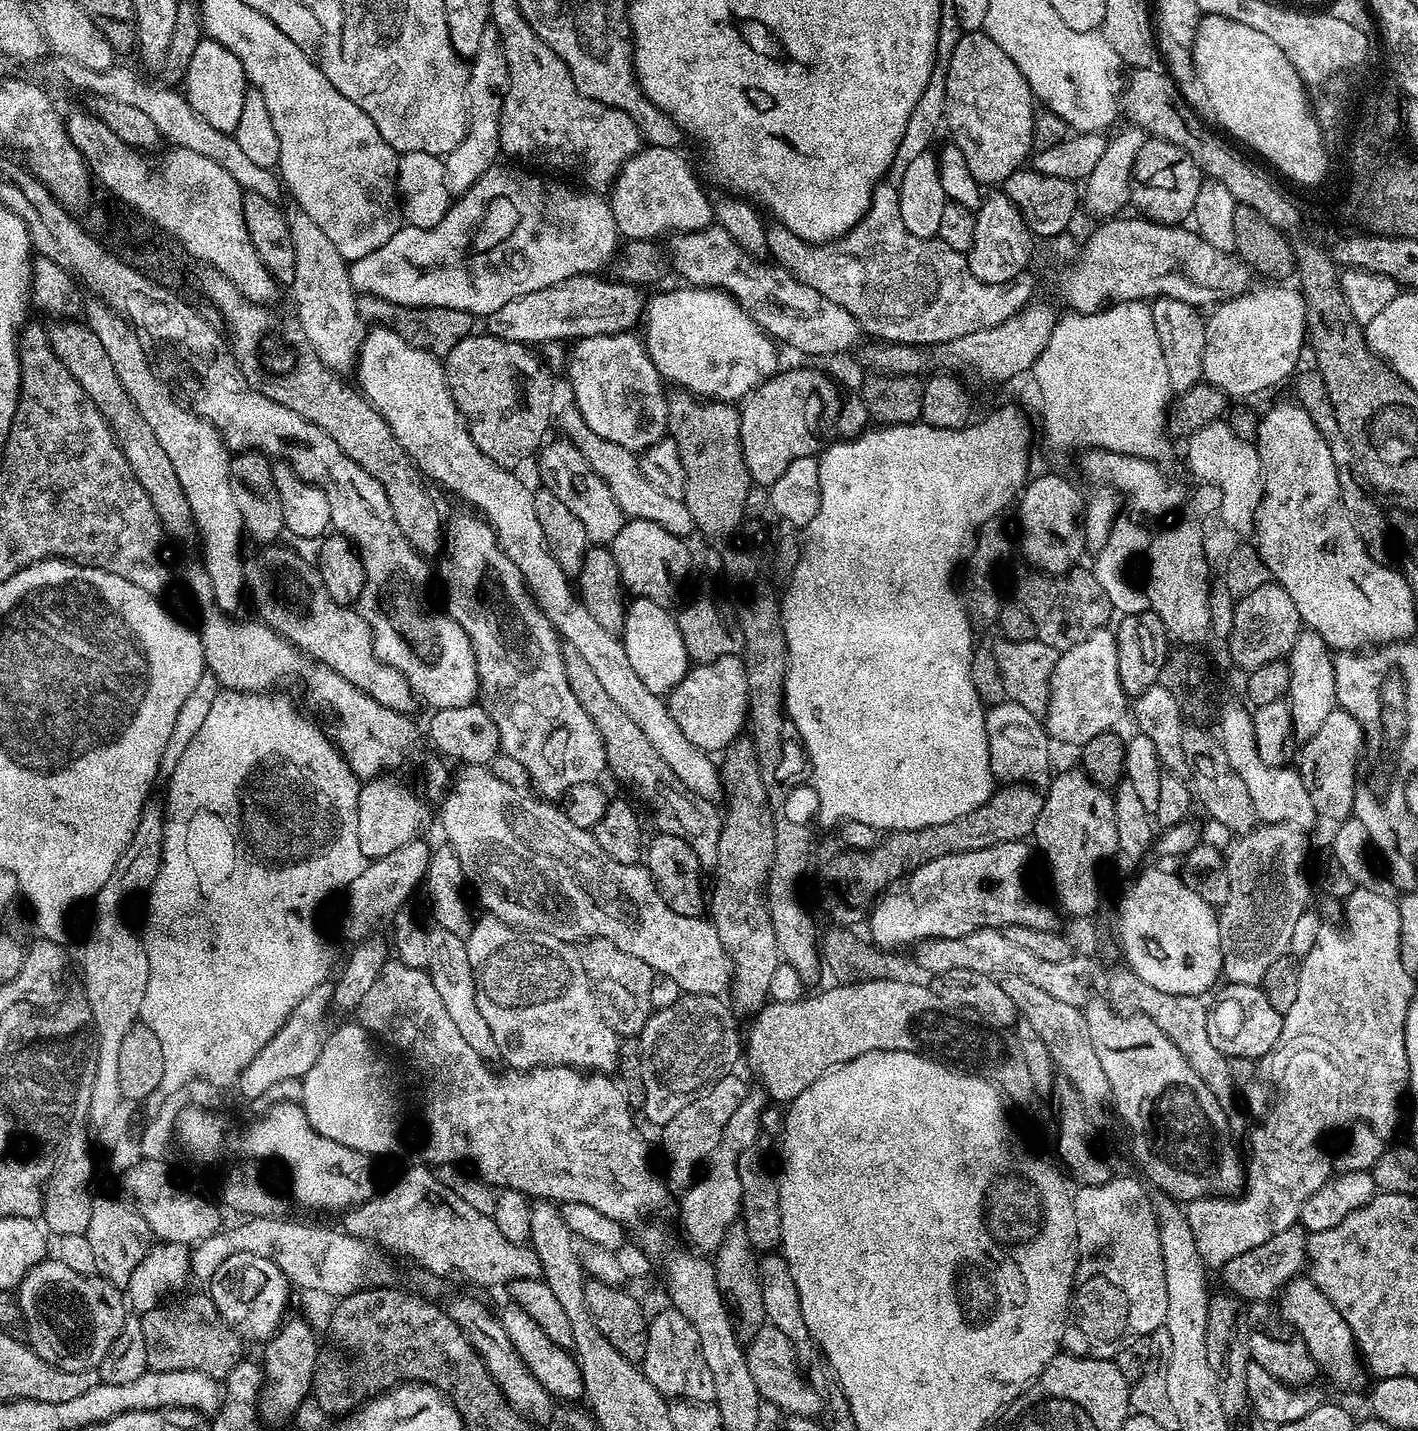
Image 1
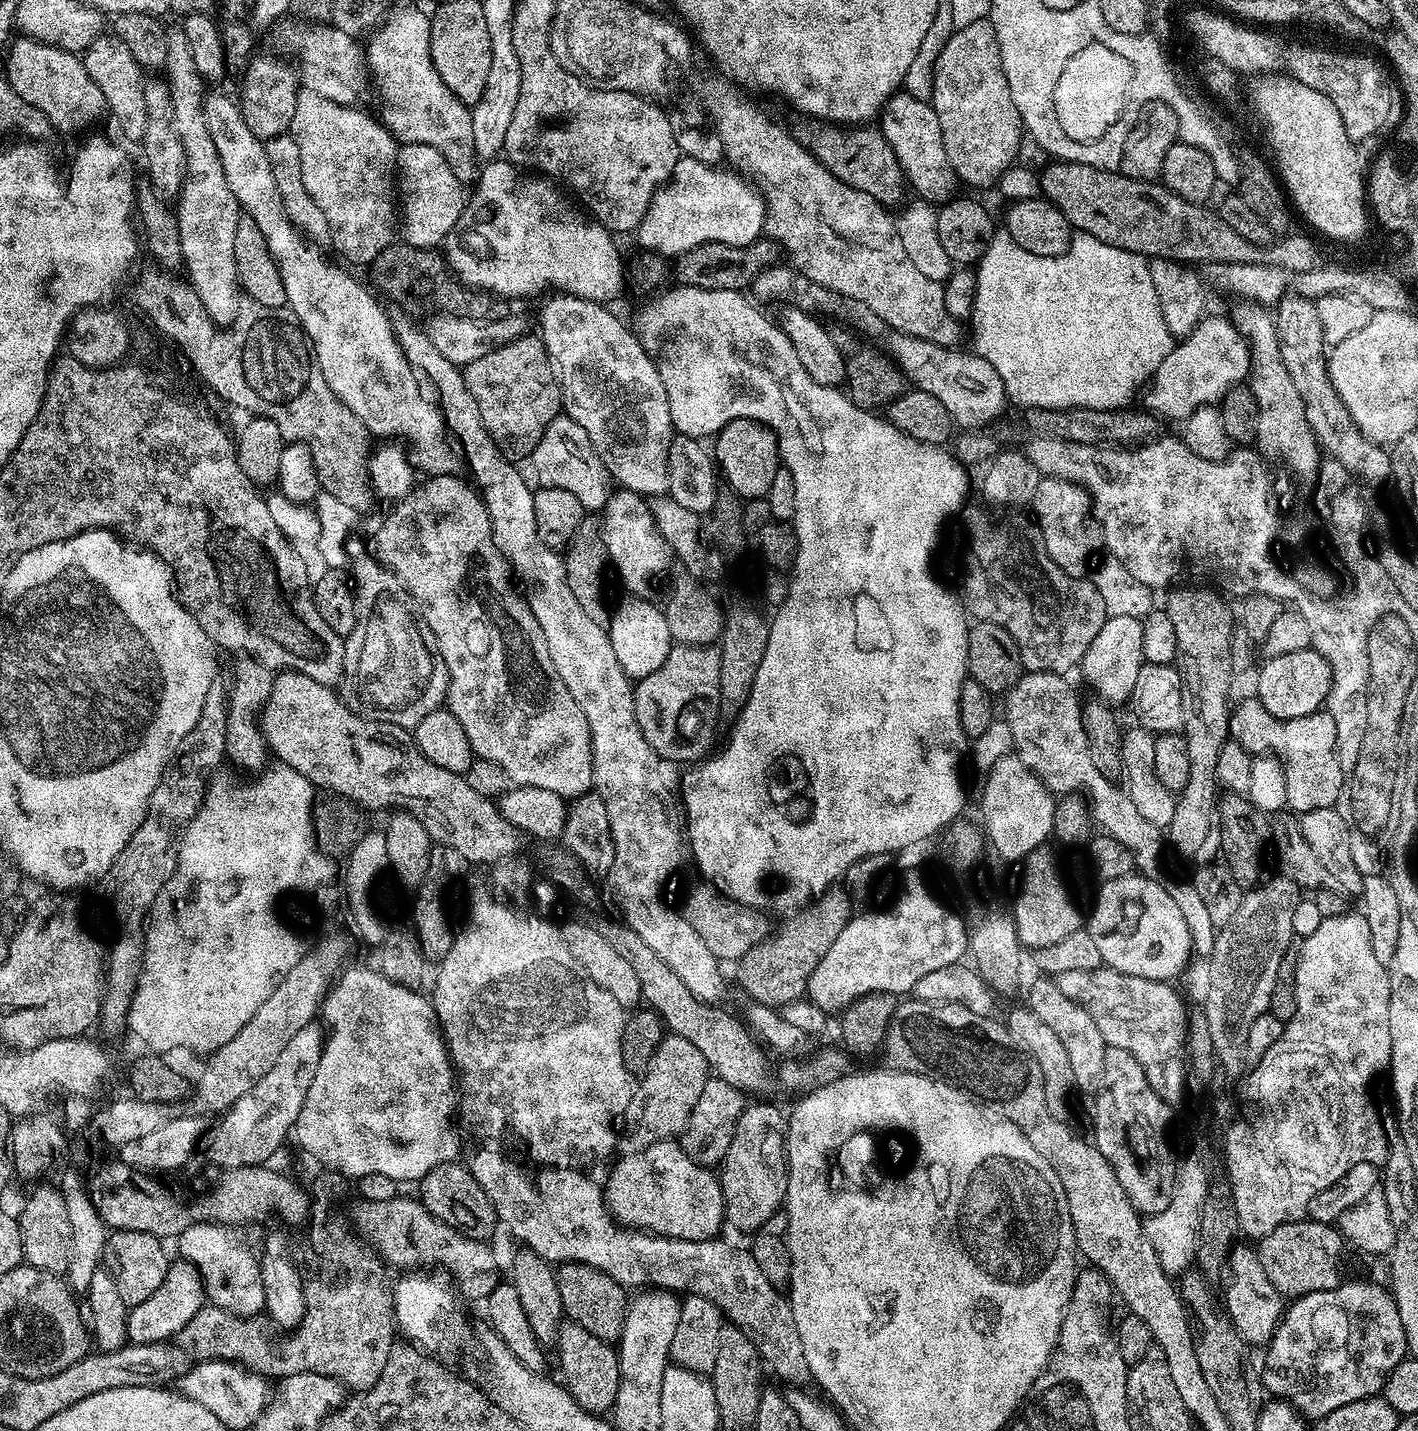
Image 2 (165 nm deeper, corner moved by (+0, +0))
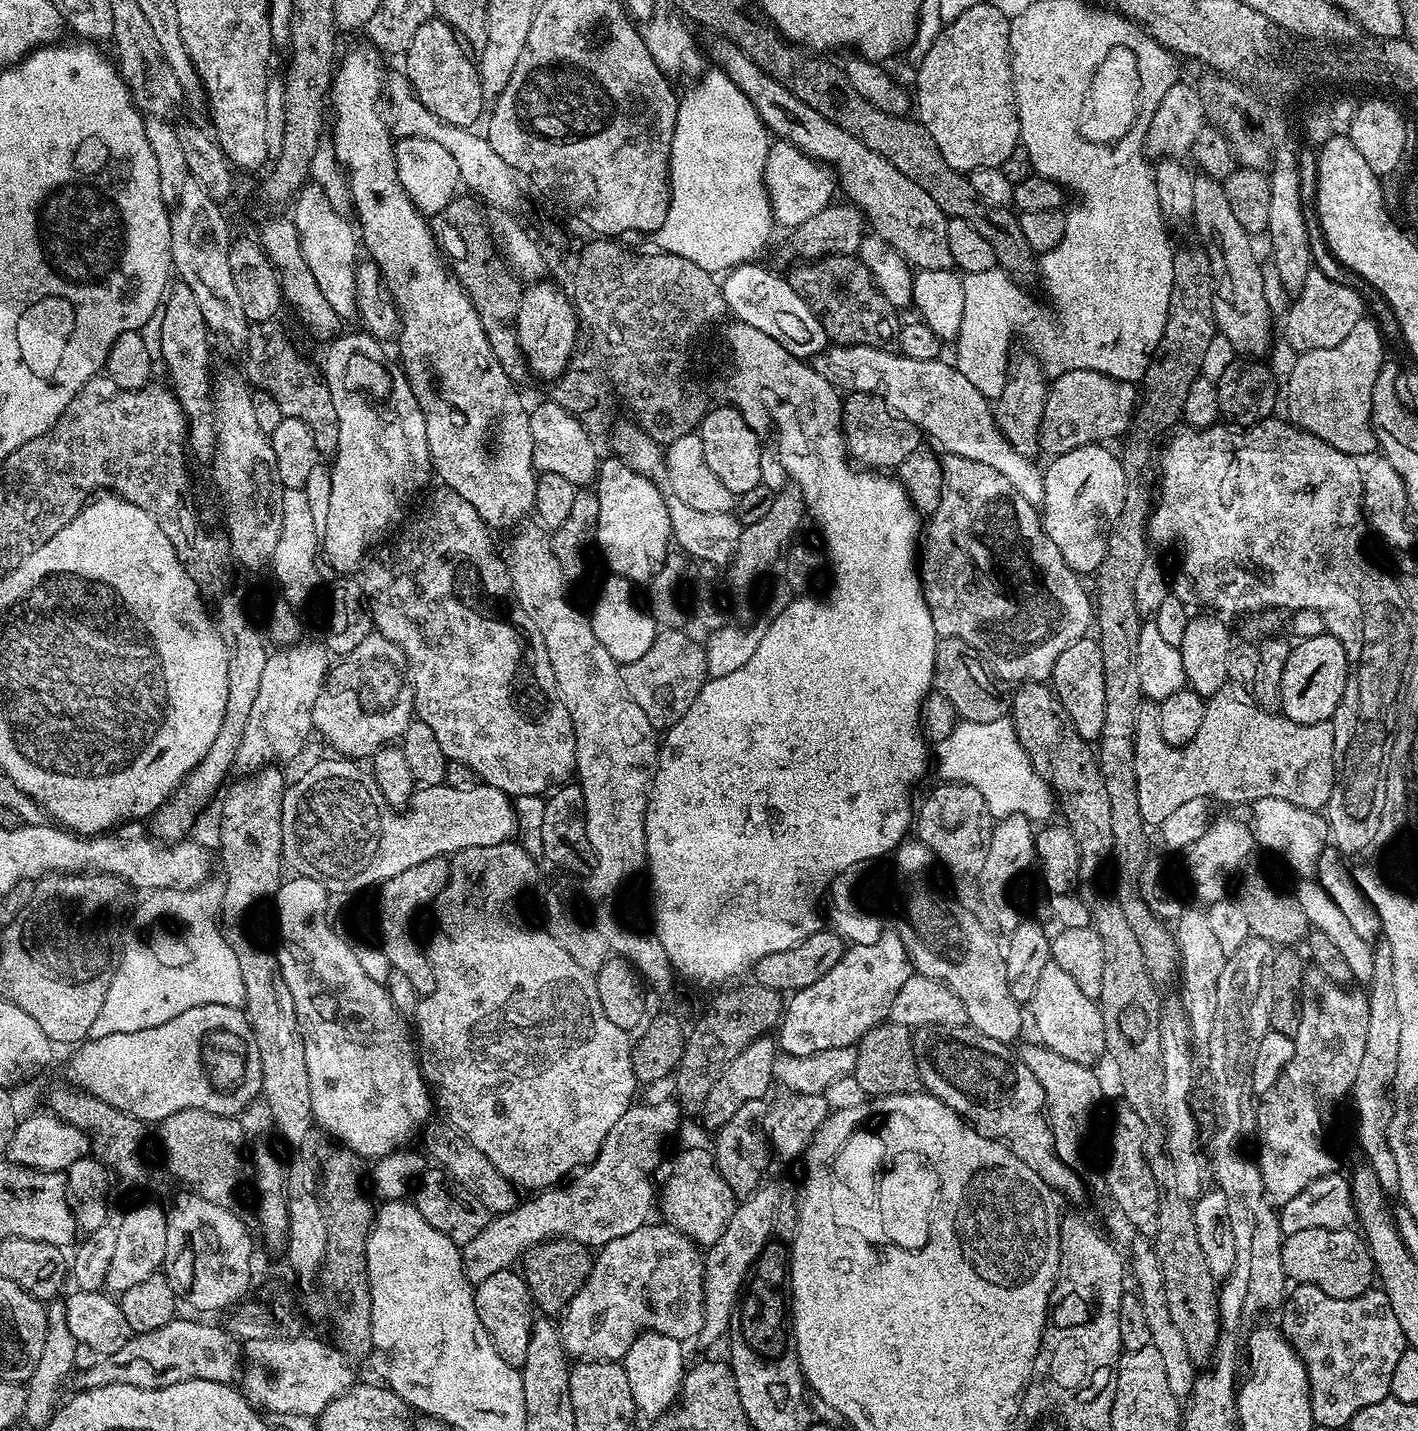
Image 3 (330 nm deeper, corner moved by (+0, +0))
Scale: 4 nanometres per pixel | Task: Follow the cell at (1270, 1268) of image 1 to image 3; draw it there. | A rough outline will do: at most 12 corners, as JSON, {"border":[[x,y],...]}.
{"border":[[1352,1228],[1284,1237],[1293,1285],[1330,1298],[1373,1287],[1372,1255]]}

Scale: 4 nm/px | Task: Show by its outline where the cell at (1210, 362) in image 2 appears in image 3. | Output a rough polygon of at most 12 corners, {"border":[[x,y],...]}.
{"border":[[1075,368],[1051,381],[1049,457],[1132,427],[1138,388]]}

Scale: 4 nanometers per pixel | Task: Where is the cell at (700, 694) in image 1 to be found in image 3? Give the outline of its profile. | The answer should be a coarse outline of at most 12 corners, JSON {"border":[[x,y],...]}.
{"border":[[680,628],[623,665],[630,698],[657,730],[709,679],[704,644]]}

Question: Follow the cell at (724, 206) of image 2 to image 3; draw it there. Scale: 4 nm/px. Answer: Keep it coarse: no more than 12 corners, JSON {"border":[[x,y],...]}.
{"border":[[771,141],[764,183],[777,225],[793,230],[833,203],[831,168]]}

